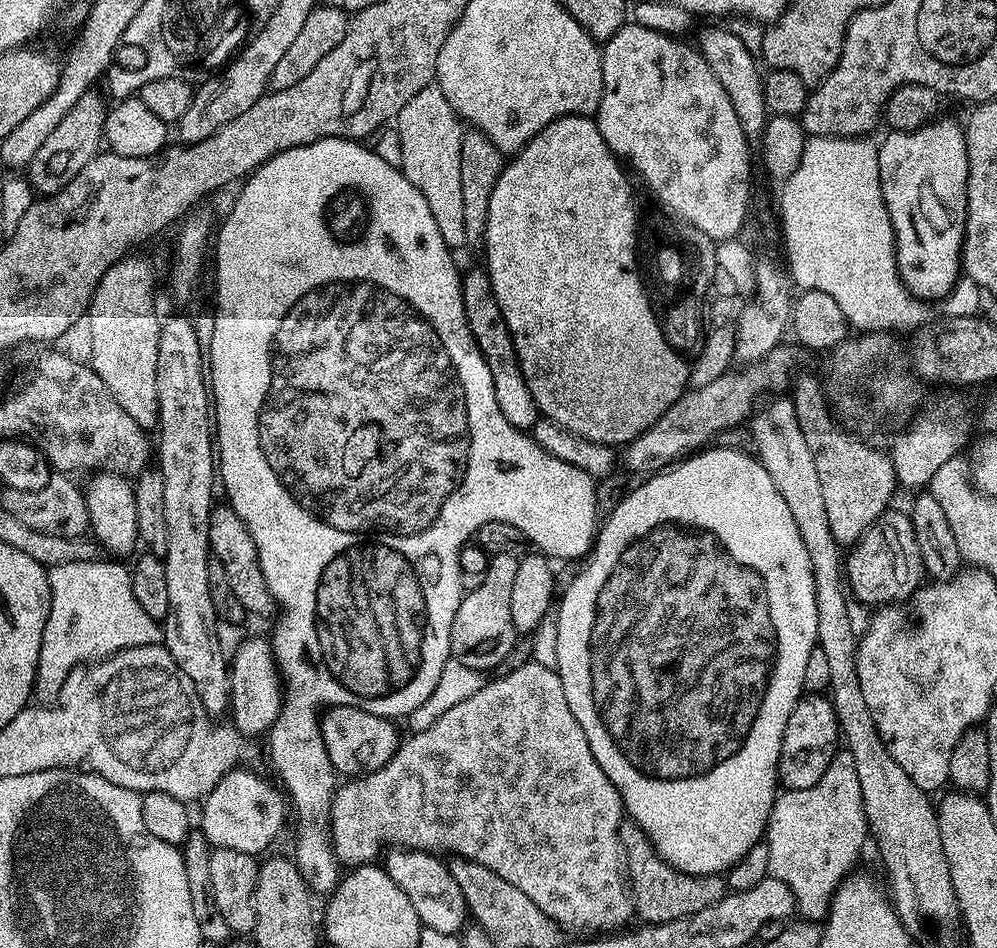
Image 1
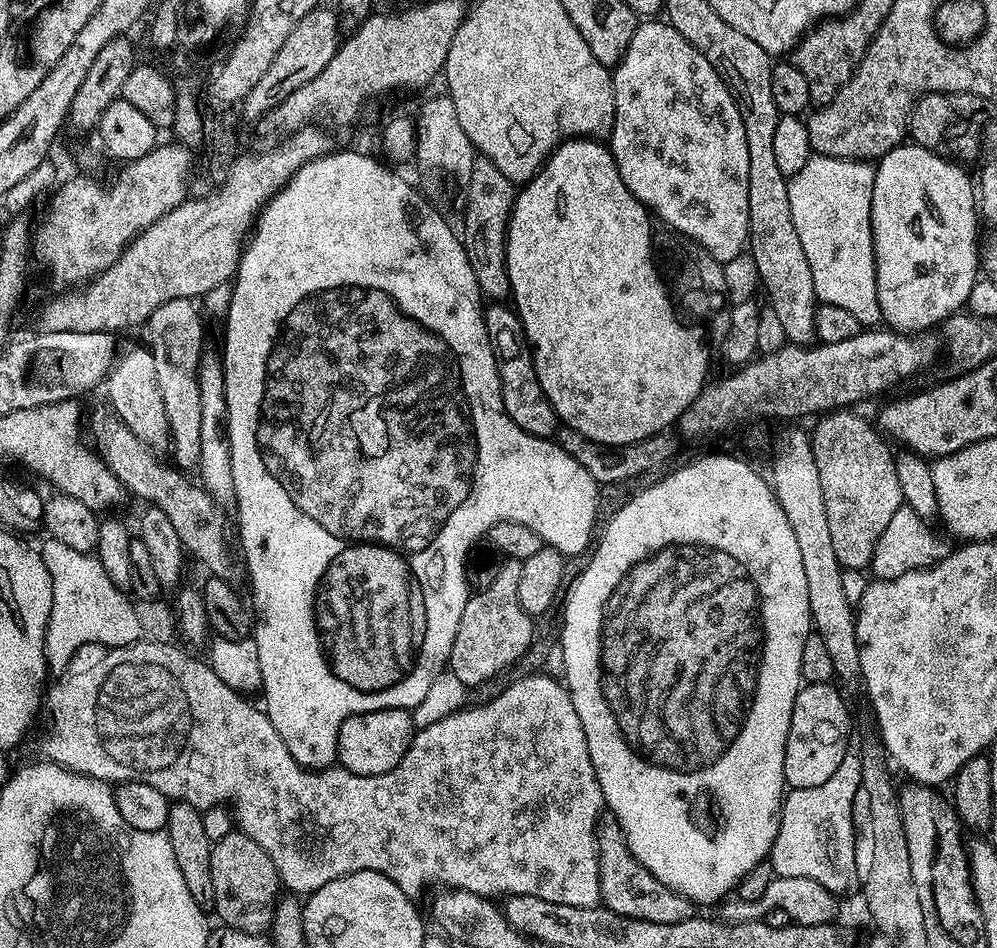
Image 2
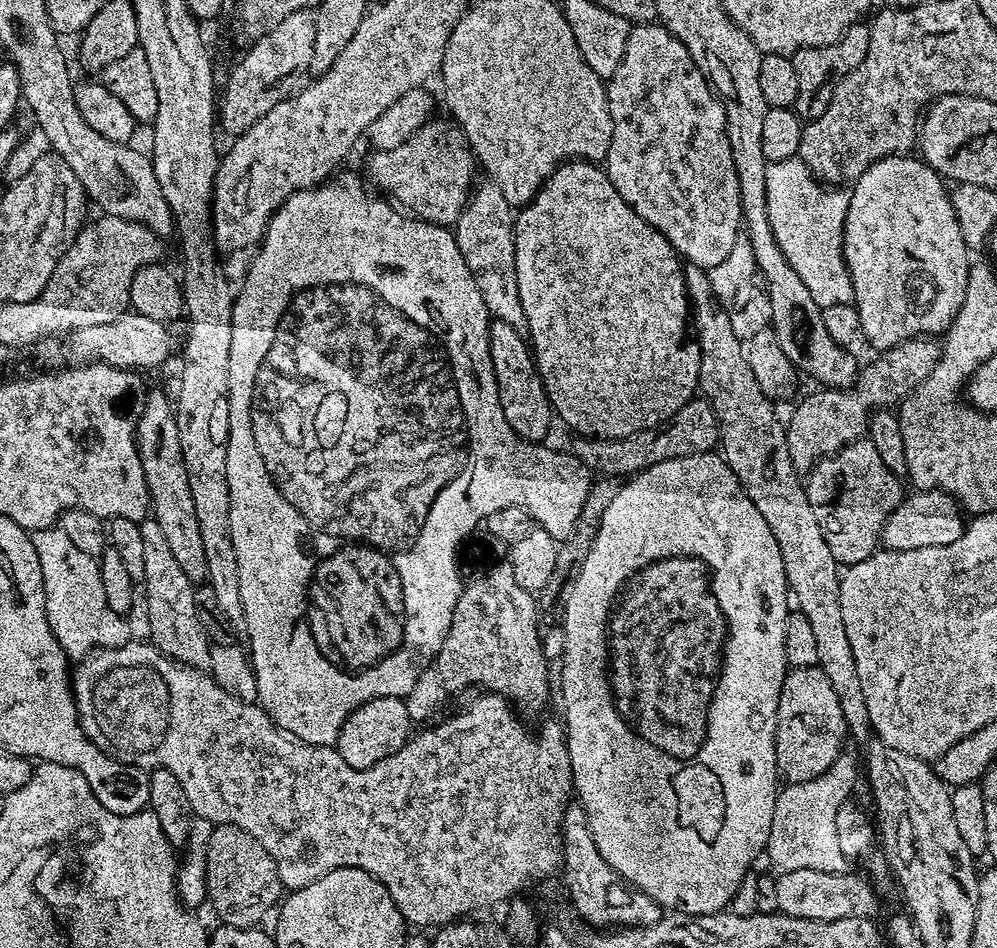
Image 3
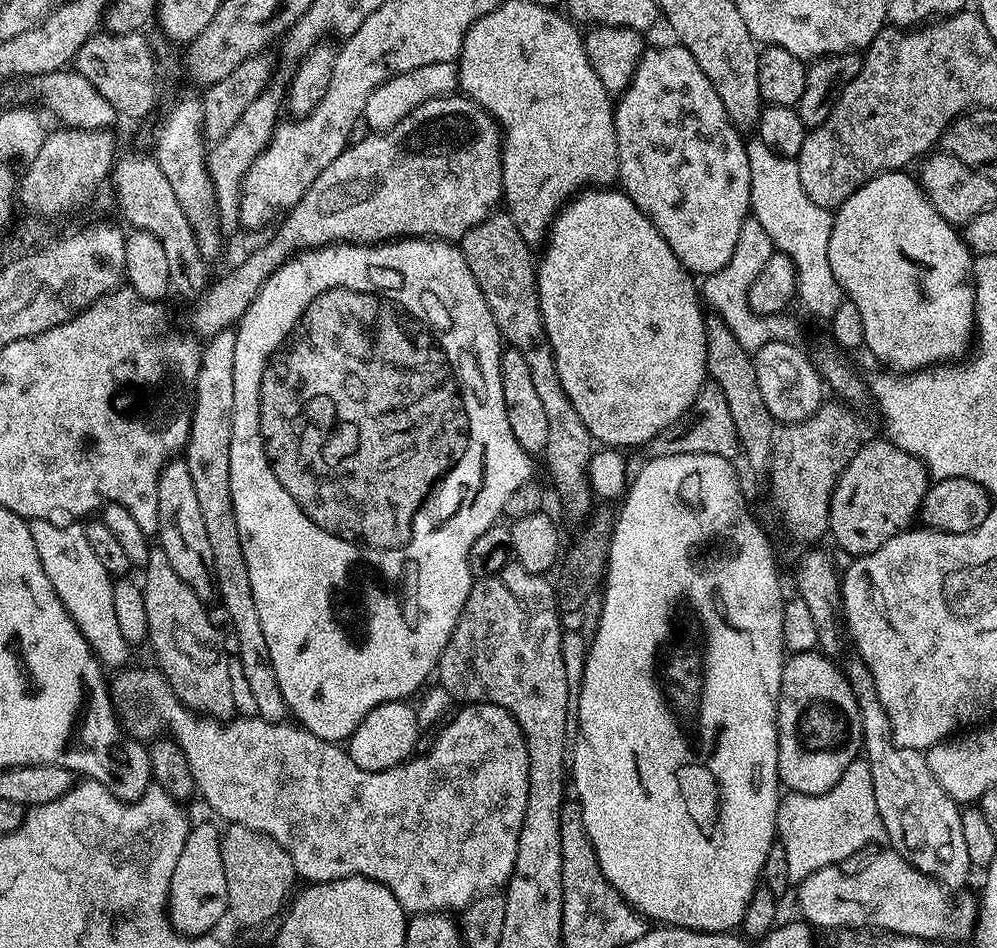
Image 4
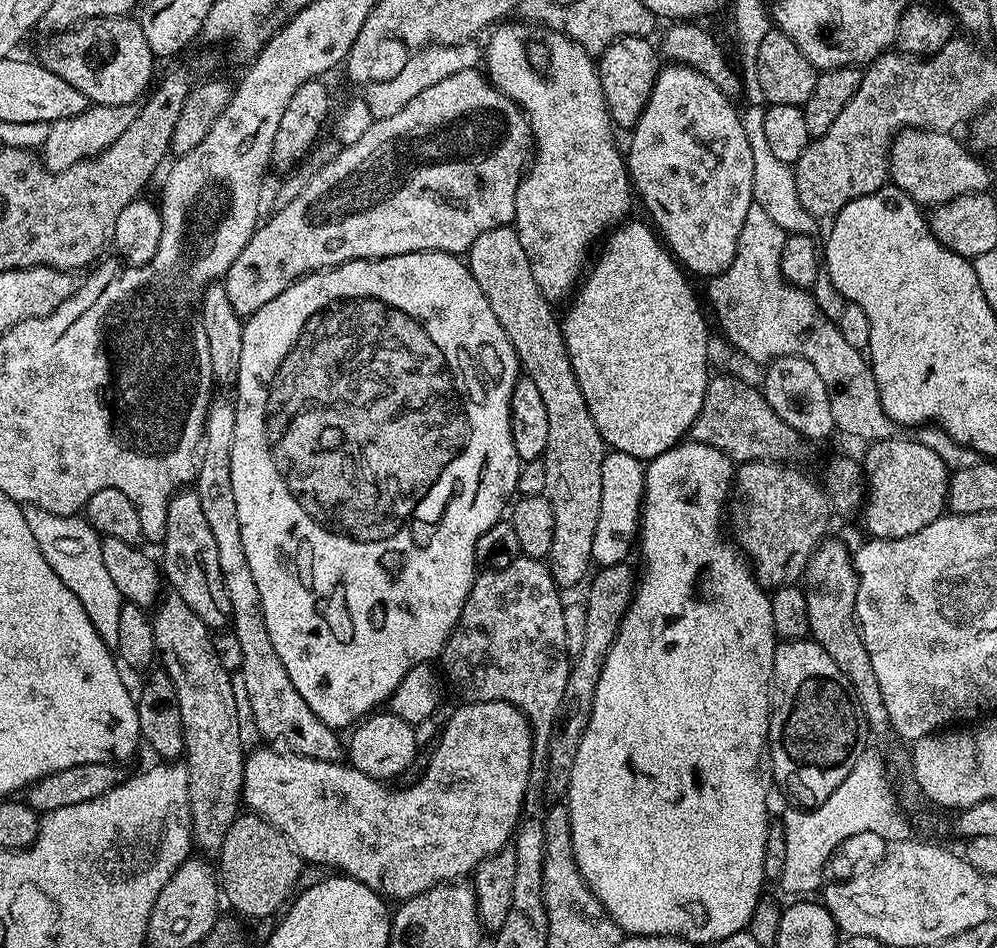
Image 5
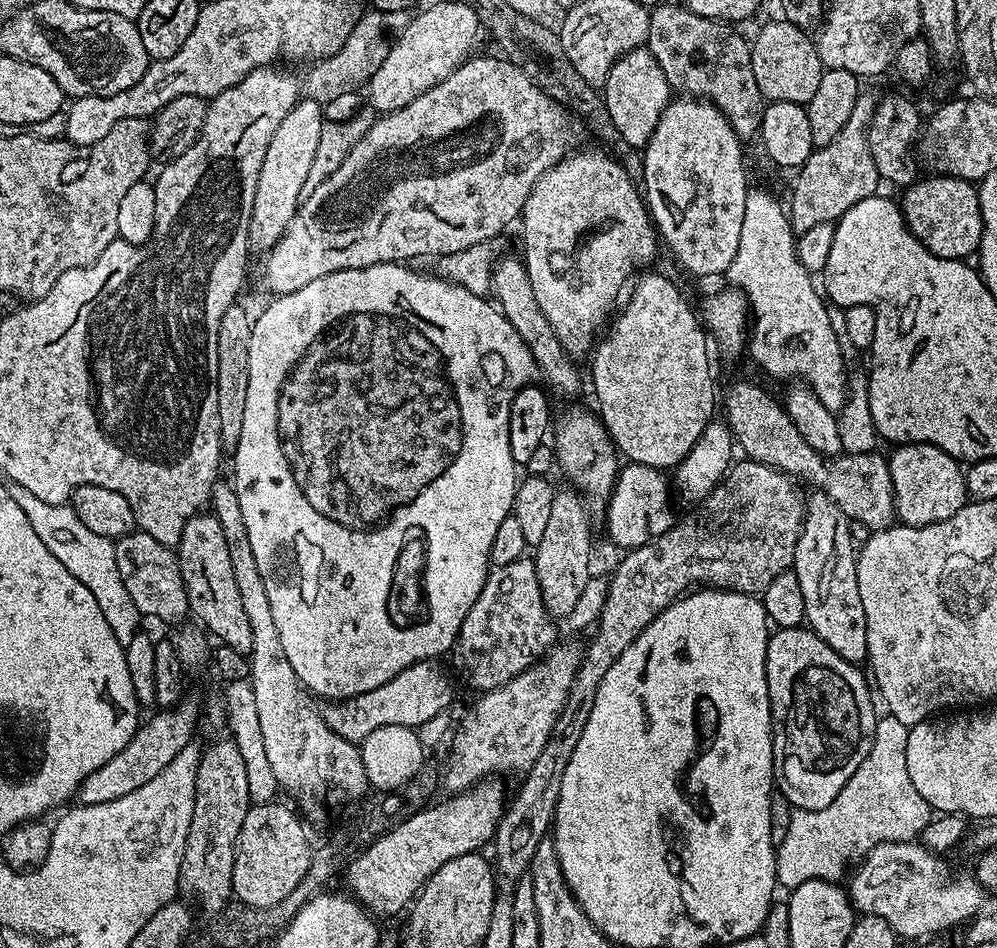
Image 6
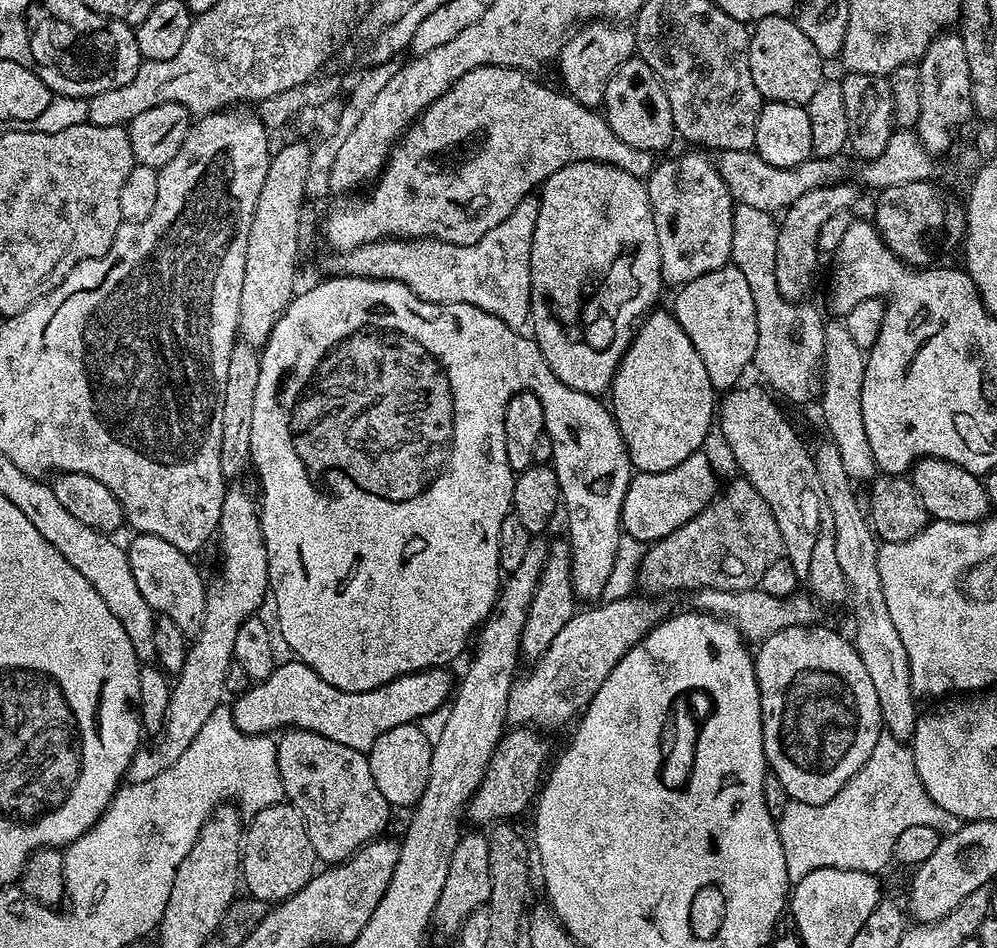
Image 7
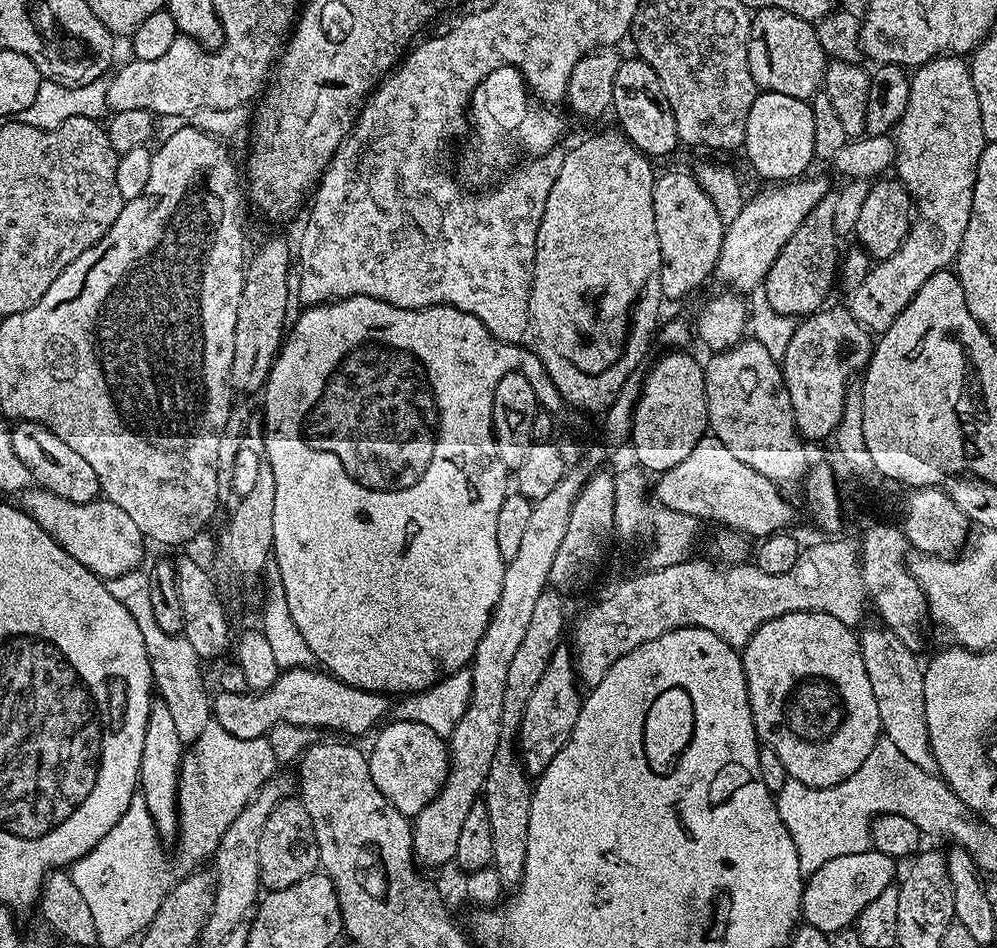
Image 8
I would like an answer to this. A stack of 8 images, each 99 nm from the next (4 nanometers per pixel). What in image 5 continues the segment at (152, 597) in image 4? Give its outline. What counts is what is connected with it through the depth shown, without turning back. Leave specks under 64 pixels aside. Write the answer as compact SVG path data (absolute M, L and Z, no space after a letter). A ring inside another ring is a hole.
M167 593L155 612L152 629L158 658L163 662L163 671L170 674L174 682L178 710L182 714L192 838L197 849L216 854L226 838L226 830L230 830L241 811L244 794L246 745L238 730L232 676L216 655L211 629L180 595Z

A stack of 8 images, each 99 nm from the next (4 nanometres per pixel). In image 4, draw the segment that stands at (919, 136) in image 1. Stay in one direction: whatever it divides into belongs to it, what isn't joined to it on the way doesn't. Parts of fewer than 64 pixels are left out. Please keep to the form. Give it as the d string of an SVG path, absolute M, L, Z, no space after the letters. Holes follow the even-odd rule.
M904 170L883 172L881 176L876 176L870 182L866 182L854 195L846 198L844 204L835 209L830 230L830 270L834 270L834 278L838 278L838 286L842 286L847 300L854 302L854 306L858 306L858 314L862 314L864 348L872 351L873 358L881 360L884 363L881 365L885 369L896 374L909 374L937 364L959 361L969 351L976 327L976 286L972 283L973 253L964 243L963 235L951 222L942 218L938 210L934 210L934 206L924 195L924 189L920 187L919 179L915 175L907 176L908 174Z

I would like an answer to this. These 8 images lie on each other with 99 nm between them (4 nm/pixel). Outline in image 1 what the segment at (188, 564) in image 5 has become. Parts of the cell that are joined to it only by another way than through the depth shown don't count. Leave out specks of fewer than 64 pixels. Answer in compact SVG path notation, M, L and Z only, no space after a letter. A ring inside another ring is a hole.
M129 254L119 260L102 278L92 296L86 313L88 340L92 343L92 368L106 382L110 394L118 406L146 430L160 423L158 410L158 342L161 317L156 317L156 300L152 291L156 288L156 276L152 264L137 254Z

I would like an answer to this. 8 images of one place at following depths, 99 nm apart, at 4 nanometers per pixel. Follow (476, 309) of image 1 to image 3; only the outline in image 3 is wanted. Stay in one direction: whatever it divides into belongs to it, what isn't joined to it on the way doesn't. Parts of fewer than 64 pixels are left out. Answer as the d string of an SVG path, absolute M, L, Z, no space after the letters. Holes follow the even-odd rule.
M493 319L488 327L488 337L494 378L498 382L498 398L502 402L502 414L506 414L506 422L510 422L510 430L529 442L547 441L554 413L525 333L506 322Z

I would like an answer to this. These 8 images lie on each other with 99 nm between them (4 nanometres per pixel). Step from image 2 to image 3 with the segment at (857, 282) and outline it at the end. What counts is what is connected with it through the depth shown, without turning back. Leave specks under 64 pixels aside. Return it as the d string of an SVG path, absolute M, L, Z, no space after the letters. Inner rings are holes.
M799 158L774 162L769 164L766 170L766 198L768 199L770 226L774 230L774 236L782 254L786 254L786 260L790 262L790 266L794 266L794 270L806 285L806 290L810 290L814 302L818 302L818 306L822 310L826 306L851 304L856 298L855 286L852 284L848 263L844 256L848 197L847 191L836 186L825 186L817 180L806 166L806 162Z

